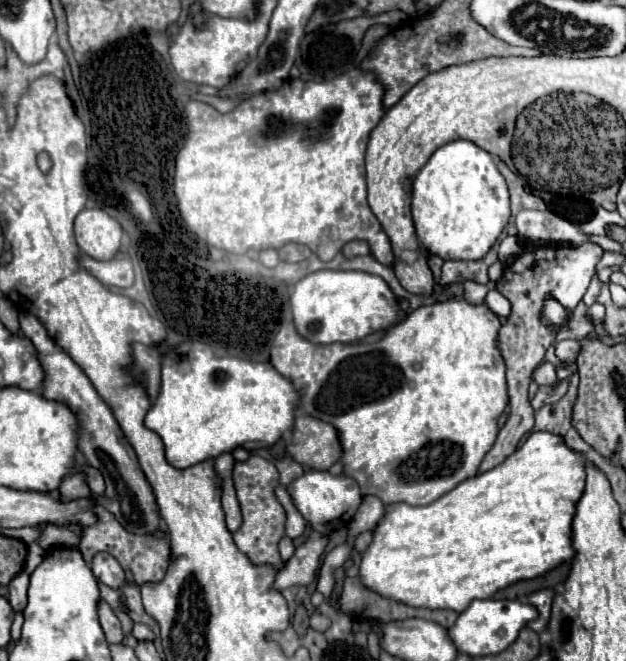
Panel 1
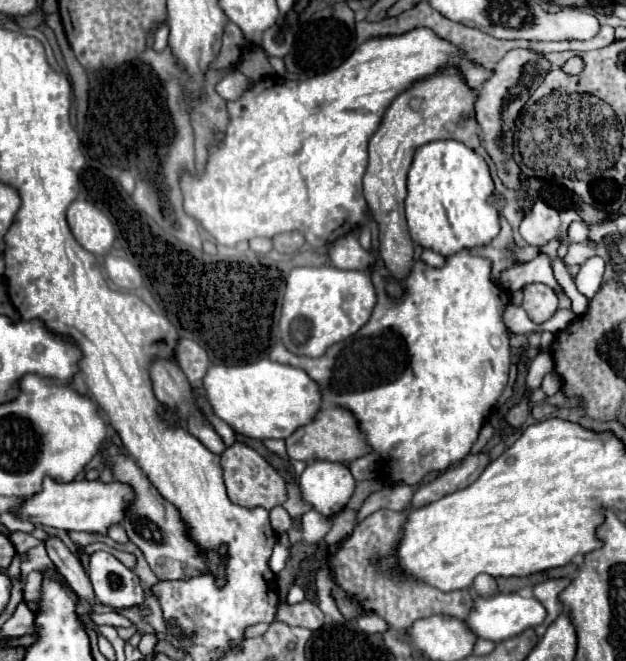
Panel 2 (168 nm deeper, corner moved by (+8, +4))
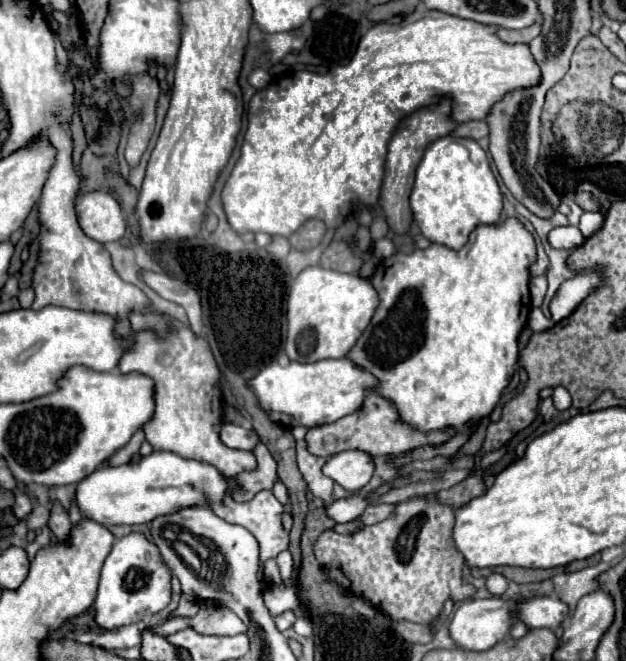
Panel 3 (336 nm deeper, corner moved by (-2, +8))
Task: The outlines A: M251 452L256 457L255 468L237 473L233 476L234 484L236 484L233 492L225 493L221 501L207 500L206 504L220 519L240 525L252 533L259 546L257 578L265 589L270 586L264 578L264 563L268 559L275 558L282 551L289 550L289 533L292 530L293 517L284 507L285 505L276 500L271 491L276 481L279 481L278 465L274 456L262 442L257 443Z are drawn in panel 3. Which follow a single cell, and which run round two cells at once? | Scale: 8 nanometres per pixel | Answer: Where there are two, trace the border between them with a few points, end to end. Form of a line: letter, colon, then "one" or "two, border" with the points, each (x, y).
A: two, border (270, 490), (264, 489), (247, 501), (237, 501), (232, 496), (232, 493)

